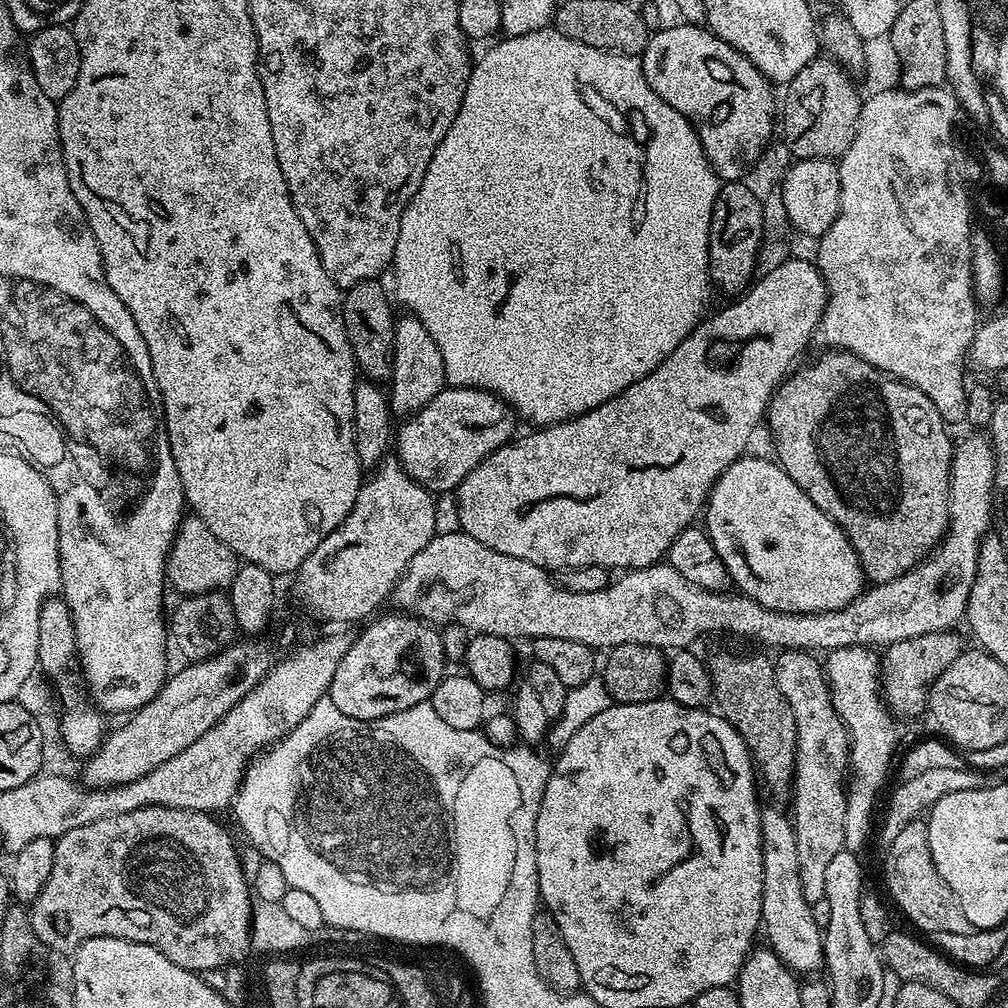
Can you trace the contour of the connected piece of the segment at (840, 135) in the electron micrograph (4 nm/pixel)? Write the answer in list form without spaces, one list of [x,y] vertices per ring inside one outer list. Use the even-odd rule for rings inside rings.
[[[817,58],[802,66],[802,70],[798,70],[796,77],[786,85],[784,140],[796,160],[831,160],[850,150],[850,142],[854,142],[858,130],[862,103],[862,95],[852,80],[855,79],[835,60]]]

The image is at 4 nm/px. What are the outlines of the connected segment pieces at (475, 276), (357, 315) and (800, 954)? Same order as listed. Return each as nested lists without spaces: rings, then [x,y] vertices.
[[[549,26],[542,30],[534,30],[534,34],[522,34],[521,36],[509,36],[501,39],[501,44],[493,43],[488,53],[484,57],[475,61],[472,73],[468,79],[468,85],[464,91],[464,97],[460,103],[458,114],[446,130],[438,150],[434,150],[434,158],[430,158],[430,166],[422,178],[422,186],[410,198],[406,210],[402,214],[402,222],[398,226],[398,246],[392,255],[390,273],[392,280],[396,283],[394,296],[400,304],[411,315],[416,316],[426,330],[430,330],[430,338],[438,342],[438,350],[442,352],[442,362],[444,363],[444,379],[453,388],[481,388],[487,392],[494,392],[502,397],[505,402],[512,405],[512,411],[521,421],[529,420],[532,426],[547,426],[549,424],[560,424],[571,416],[580,416],[583,412],[594,410],[602,406],[610,398],[614,398],[622,390],[634,386],[646,374],[653,372],[689,334],[696,329],[697,324],[705,319],[706,311],[704,307],[708,304],[708,288],[710,281],[708,278],[708,247],[710,246],[710,218],[714,210],[714,198],[718,198],[718,190],[722,183],[715,170],[710,166],[710,162],[704,157],[704,145],[700,143],[700,134],[693,128],[692,123],[674,106],[662,102],[654,90],[646,82],[644,72],[640,69],[640,61],[635,56],[623,56],[613,52],[603,52],[594,50],[594,46],[582,46],[582,42],[574,42],[574,38],[566,38],[566,34],[557,32],[555,27]]]
[[[379,279],[363,280],[343,293],[344,325],[359,375],[366,380],[388,382],[391,381],[394,366],[396,320],[392,316],[393,301],[389,289],[387,292],[380,283]]]
[[[765,807],[760,813],[760,833],[762,834],[762,914],[760,922],[763,935],[768,935],[767,947],[776,953],[778,959],[797,974],[816,974],[824,968],[824,934],[814,922],[812,905],[808,903],[802,890],[802,870],[798,870],[798,842],[794,826],[787,815],[776,808]]]

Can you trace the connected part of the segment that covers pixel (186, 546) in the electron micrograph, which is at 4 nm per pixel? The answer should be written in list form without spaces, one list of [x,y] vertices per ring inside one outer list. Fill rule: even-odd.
[[[195,514],[185,515],[180,521],[180,528],[176,531],[176,537],[172,548],[168,551],[168,567],[166,569],[166,580],[180,591],[181,597],[197,596],[207,592],[224,592],[234,582],[238,567],[238,557],[226,542],[214,538]]]

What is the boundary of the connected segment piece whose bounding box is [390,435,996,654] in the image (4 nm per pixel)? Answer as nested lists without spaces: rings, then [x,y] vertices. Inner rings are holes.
[[[983,435],[968,436],[964,441],[955,445],[952,453],[952,477],[950,478],[950,498],[948,505],[950,506],[950,514],[948,515],[948,531],[945,532],[943,540],[936,545],[936,549],[920,564],[915,564],[910,571],[902,574],[898,578],[894,578],[890,582],[882,582],[881,584],[872,584],[867,590],[860,593],[855,600],[849,602],[845,608],[839,608],[833,612],[779,612],[778,610],[770,610],[766,606],[762,606],[757,600],[751,600],[750,597],[741,594],[736,590],[725,590],[723,592],[707,592],[704,588],[697,588],[692,581],[682,578],[682,574],[678,574],[678,570],[674,570],[672,565],[667,562],[651,564],[645,568],[633,568],[625,571],[621,580],[613,579],[607,588],[598,590],[597,592],[575,592],[569,588],[556,584],[551,580],[549,573],[543,568],[534,566],[534,562],[526,562],[522,558],[510,558],[510,554],[498,554],[498,550],[490,550],[490,546],[482,546],[482,542],[478,542],[478,538],[470,538],[470,534],[466,534],[463,530],[455,530],[456,532],[444,532],[433,536],[430,542],[426,542],[426,546],[422,546],[422,550],[418,550],[418,554],[414,554],[414,558],[410,562],[410,566],[406,566],[406,570],[400,575],[400,581],[393,588],[390,600],[391,603],[396,603],[401,613],[417,616],[419,620],[425,620],[433,626],[443,626],[445,624],[460,624],[468,629],[472,634],[494,634],[505,638],[517,638],[516,636],[528,636],[532,640],[538,638],[566,638],[570,642],[582,642],[582,646],[593,650],[611,650],[622,646],[623,644],[645,644],[646,646],[654,646],[661,650],[688,650],[693,647],[699,636],[704,636],[707,632],[729,632],[732,636],[746,636],[750,640],[758,640],[765,644],[768,648],[776,648],[775,650],[791,650],[793,652],[811,652],[813,654],[823,653],[825,650],[834,648],[845,648],[850,644],[863,644],[865,646],[887,646],[894,642],[902,642],[910,638],[918,638],[922,634],[930,634],[931,632],[947,632],[956,626],[956,623],[965,619],[968,611],[968,599],[970,598],[970,586],[974,586],[974,578],[978,570],[978,550],[980,543],[984,537],[989,535],[990,529],[994,524],[994,472],[996,466],[996,458],[992,453],[991,443]]]

